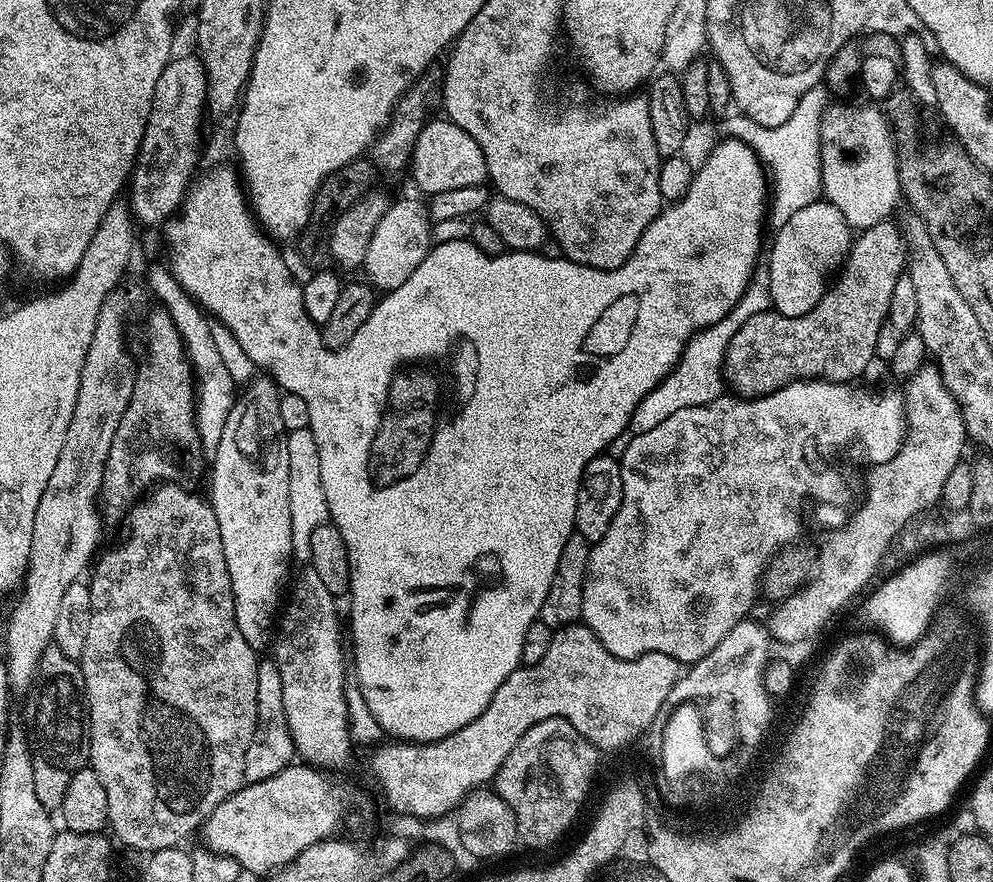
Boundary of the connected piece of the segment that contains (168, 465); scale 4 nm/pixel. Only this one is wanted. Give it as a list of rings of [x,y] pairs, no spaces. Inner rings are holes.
[[[166,310],[160,312],[152,312],[148,316],[148,325],[144,328],[144,357],[139,357],[138,367],[136,370],[136,391],[132,393],[130,402],[124,411],[124,418],[118,433],[118,442],[110,446],[110,454],[108,461],[104,467],[104,487],[100,489],[98,497],[99,503],[102,505],[102,512],[105,517],[108,516],[112,520],[116,520],[125,515],[131,509],[132,505],[137,503],[153,486],[161,482],[176,482],[184,480],[192,480],[200,471],[205,471],[206,460],[200,457],[202,453],[202,445],[200,443],[200,435],[196,429],[196,381],[192,371],[192,362],[188,359],[188,352],[184,349],[184,339],[180,336],[180,331],[174,326],[174,322],[170,318],[170,314]]]

